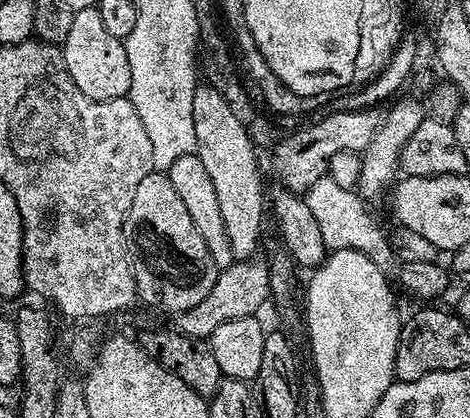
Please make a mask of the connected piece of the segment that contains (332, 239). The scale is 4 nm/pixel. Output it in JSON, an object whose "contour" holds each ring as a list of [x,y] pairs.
{"contour":[[[326,176],[320,178],[311,189],[306,191],[305,199],[311,209],[311,214],[318,221],[326,249],[363,252],[383,272],[384,278],[390,284],[396,283],[400,279],[401,262],[397,260],[384,232],[365,208],[366,201],[356,191],[342,188]]]}

